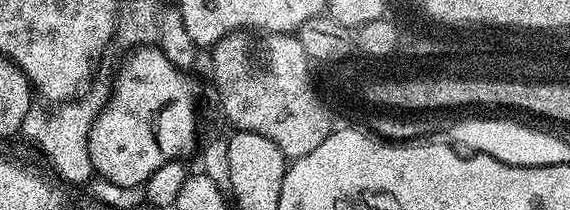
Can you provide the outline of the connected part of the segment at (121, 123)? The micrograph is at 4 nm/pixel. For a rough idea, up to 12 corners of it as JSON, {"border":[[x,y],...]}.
{"border":[[156,45],[121,62],[89,134],[102,179],[139,186],[197,142],[186,75]]}

